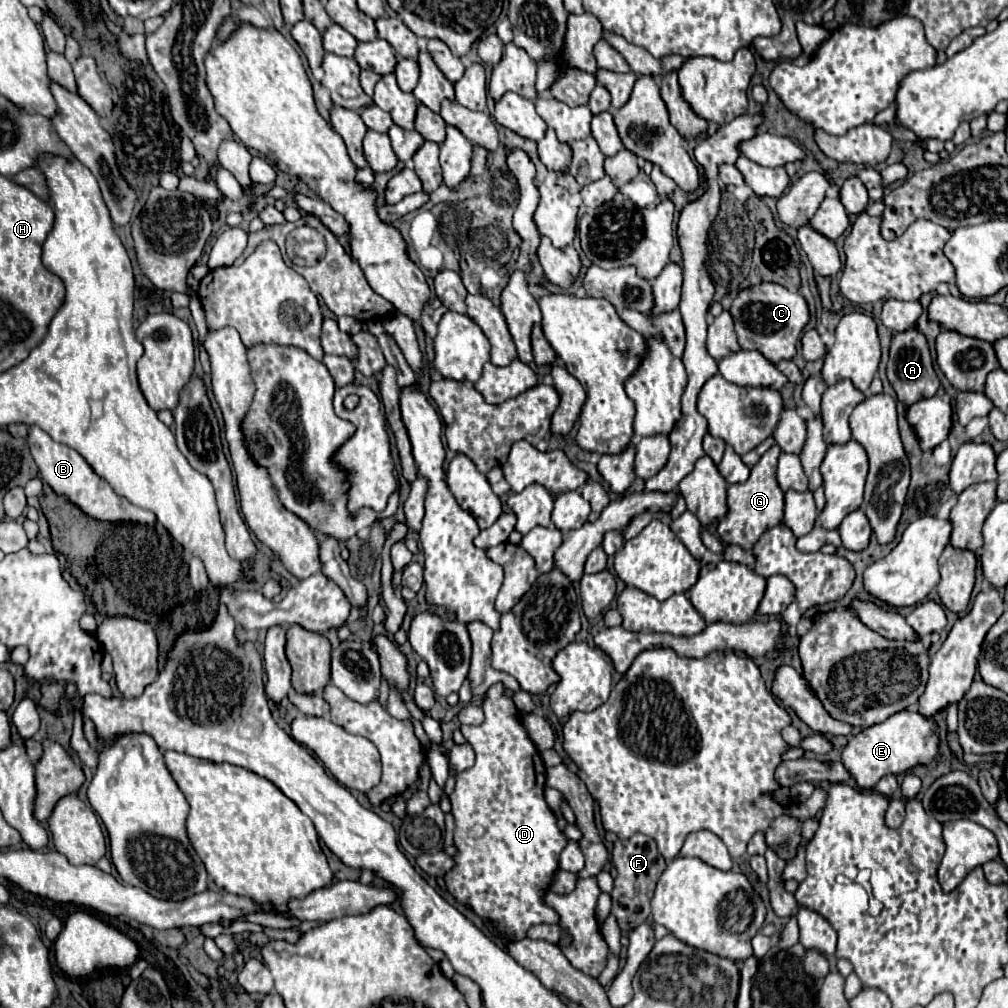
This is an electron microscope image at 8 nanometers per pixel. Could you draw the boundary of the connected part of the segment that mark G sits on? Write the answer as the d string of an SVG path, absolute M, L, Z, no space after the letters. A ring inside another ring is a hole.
M773 445L753 467L751 477L745 483L729 485L727 489L727 515L721 523L717 523L717 533L727 545L741 545L743 549L753 549L753 545L759 541L759 537L771 529L781 525L783 521L783 491L779 489L779 483L775 479L775 465L779 459L779 445Z

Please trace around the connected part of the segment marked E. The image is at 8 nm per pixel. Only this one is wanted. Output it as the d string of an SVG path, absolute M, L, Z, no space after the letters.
M897 711L887 721L867 727L853 735L843 749L841 761L851 769L857 785L861 789L873 789L877 781L885 775L899 775L911 771L917 765L929 765L939 751L937 723L919 711Z

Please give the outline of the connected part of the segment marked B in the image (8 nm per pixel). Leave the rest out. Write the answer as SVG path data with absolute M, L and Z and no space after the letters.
M39 427L29 429L27 443L29 443L31 455L33 455L33 459L35 459L37 467L39 467L39 473L41 473L43 481L55 493L61 493L73 505L77 505L87 517L97 519L97 521L111 521L111 523L115 523L115 521L135 521L135 523L145 523L145 525L155 523L155 515L151 511L141 509L137 505L131 505L127 499L115 495L113 489L107 485L107 481L103 481L99 475L95 475L95 471L87 465L87 461L75 449L53 441Z

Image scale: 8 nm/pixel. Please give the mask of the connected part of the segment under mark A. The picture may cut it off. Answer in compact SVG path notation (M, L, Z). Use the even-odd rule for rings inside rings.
M911 327L901 333L893 333L889 363L887 363L887 377L889 377L889 383L895 389L901 403L915 403L923 397L933 397L937 393L941 383L933 369L933 359L929 353L927 339L917 327Z

